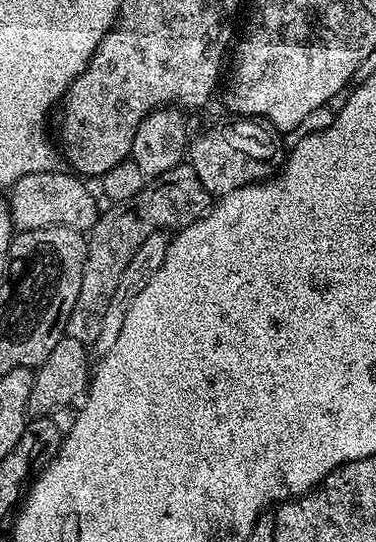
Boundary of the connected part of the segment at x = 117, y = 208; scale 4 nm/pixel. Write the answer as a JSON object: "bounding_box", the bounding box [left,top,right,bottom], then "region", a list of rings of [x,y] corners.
{"bounding_box":[65,161,211,345],"region":[[[188,161],[175,165],[167,173],[159,177],[160,181],[150,182],[135,197],[122,203],[112,204],[97,216],[87,235],[87,261],[83,265],[83,281],[79,285],[79,297],[75,301],[75,309],[71,309],[71,317],[65,323],[65,335],[75,338],[86,345],[96,344],[99,329],[103,325],[103,313],[107,313],[107,305],[111,305],[111,297],[115,297],[115,285],[123,277],[123,269],[127,269],[127,261],[135,257],[135,249],[151,237],[156,231],[168,232],[169,227],[180,229],[199,221],[208,213],[211,196],[203,181],[195,173]]]}

